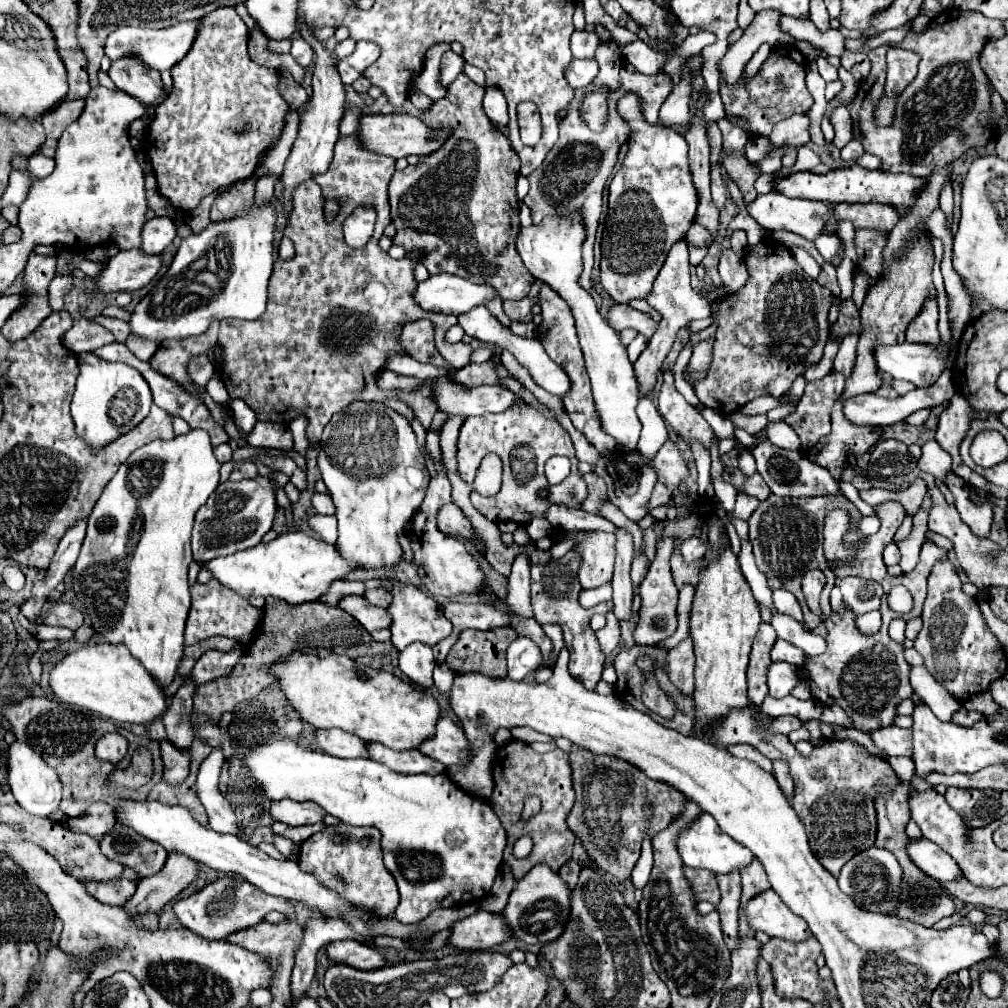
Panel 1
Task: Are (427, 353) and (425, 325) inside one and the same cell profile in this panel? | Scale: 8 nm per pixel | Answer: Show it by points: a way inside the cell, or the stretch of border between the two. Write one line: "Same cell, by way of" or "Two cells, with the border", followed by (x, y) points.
Same cell, by way of (419, 355)

